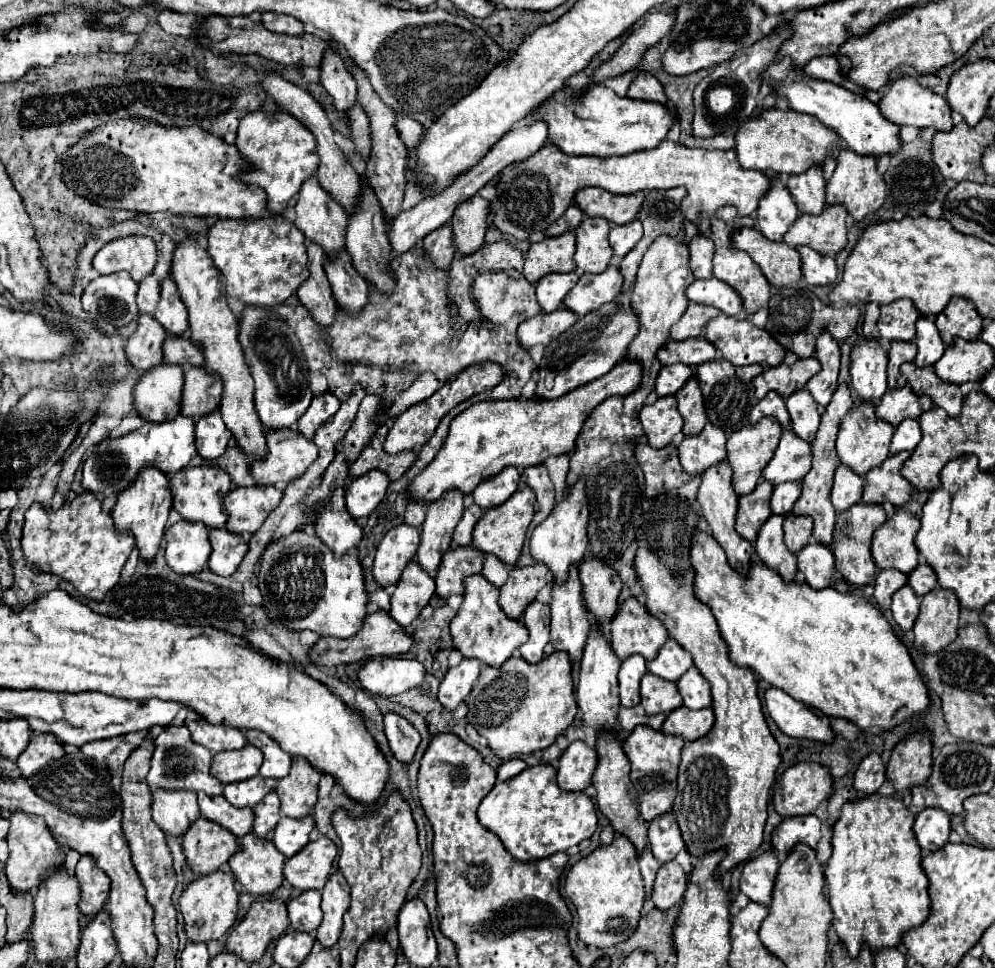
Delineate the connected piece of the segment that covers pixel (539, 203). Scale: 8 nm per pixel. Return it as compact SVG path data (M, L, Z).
M662 141L658 149L638 151L624 157L570 157L554 143L548 143L534 157L506 167L494 185L496 199L490 201L492 225L516 241L528 239L532 233L544 233L554 225L564 211L574 205L574 195L586 187L600 187L614 195L630 195L650 189L686 187L687 195L680 210L688 221L696 223L710 217L714 209L734 205L738 215L750 215L756 211L760 199L770 189L770 177L762 171L742 169L736 151L728 149L688 149L674 141Z

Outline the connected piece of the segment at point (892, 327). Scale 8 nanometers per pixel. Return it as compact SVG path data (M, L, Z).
M910 299L882 305L878 319L878 333L882 339L888 341L906 341L906 343L914 341L918 317L920 313L918 309L914 309L914 303Z

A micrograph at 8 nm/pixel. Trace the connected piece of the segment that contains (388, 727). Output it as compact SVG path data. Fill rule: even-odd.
M398 713L384 715L384 733L388 737L394 757L402 763L410 763L420 743L420 733Z

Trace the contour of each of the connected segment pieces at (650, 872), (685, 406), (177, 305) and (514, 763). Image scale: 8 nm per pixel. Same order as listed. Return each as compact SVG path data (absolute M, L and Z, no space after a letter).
M647 846L638 858L638 864L645 884L646 897L650 897L658 869L661 864L653 856L651 849Z
M690 379L678 393L676 393L676 399L678 399L678 411L680 415L684 417L684 427L682 427L682 433L686 437L692 437L692 435L698 435L704 425L706 425L706 413L704 413L704 401L702 401L702 393L700 393L700 387L698 387L698 381L696 379Z
M166 275L164 281L162 281L160 299L158 299L154 317L172 335L182 335L188 329L186 305L182 305L182 299L178 297L178 289L176 289L174 281L170 279L170 275Z
M508 759L498 769L498 781L506 781L506 779L518 775L524 769L526 769L526 763L522 759Z

